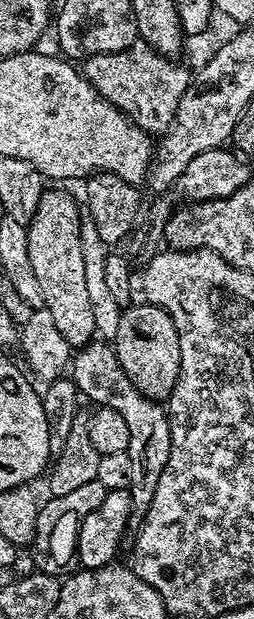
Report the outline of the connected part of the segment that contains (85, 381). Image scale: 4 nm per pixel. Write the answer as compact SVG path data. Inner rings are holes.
M94 339L72 354L71 377L76 381L78 394L82 398L93 397L94 406L119 411L119 415L123 415L123 420L127 422L131 439L125 454L131 459L131 483L128 490L133 504L129 524L140 526L151 507L151 499L155 499L159 475L163 475L163 467L167 467L167 459L171 455L171 427L166 406L143 395L139 387L127 379L127 371L123 371L112 344L104 339Z

